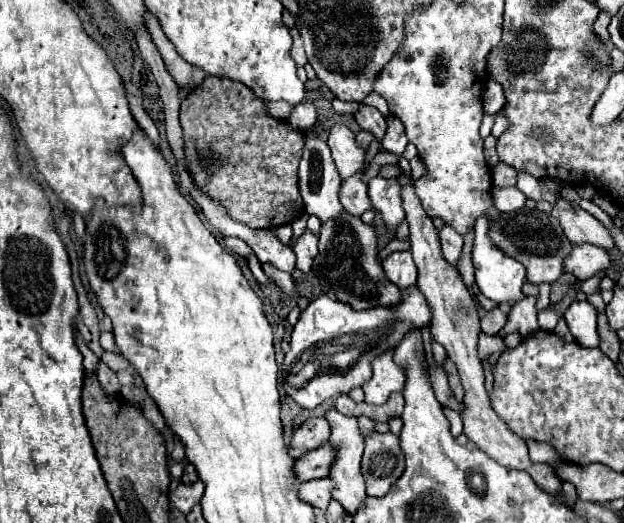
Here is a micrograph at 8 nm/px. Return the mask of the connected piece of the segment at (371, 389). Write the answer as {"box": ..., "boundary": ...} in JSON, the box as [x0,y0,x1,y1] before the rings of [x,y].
{"box":[363,352,405,404],"boundary":[[[393,352],[373,360],[373,376],[363,384],[367,404],[385,404],[393,392],[401,392],[405,386],[405,372],[393,362]]]}

